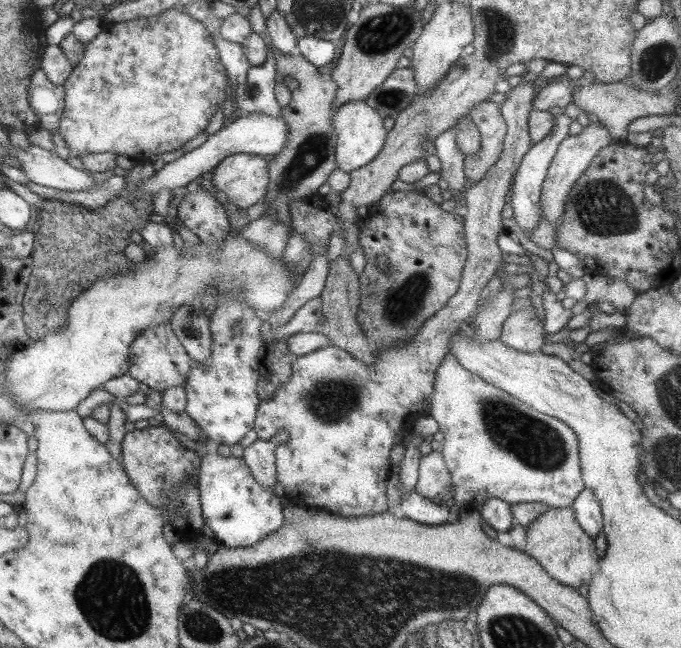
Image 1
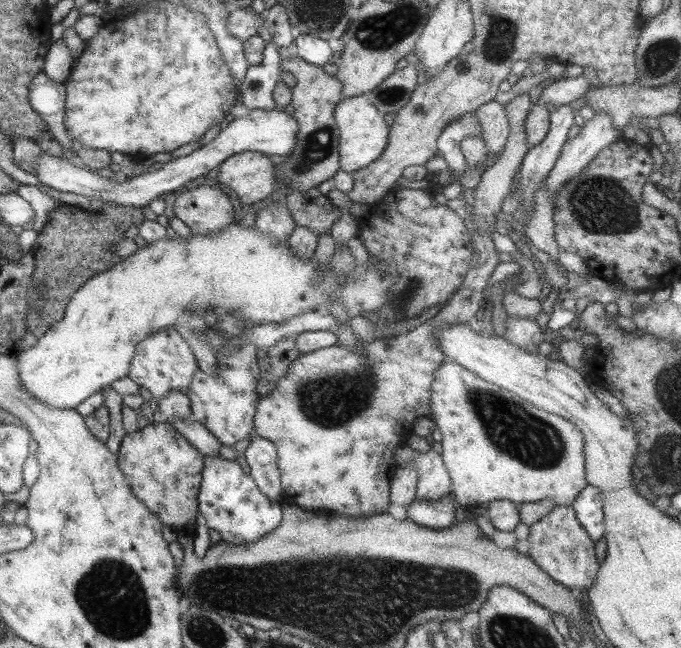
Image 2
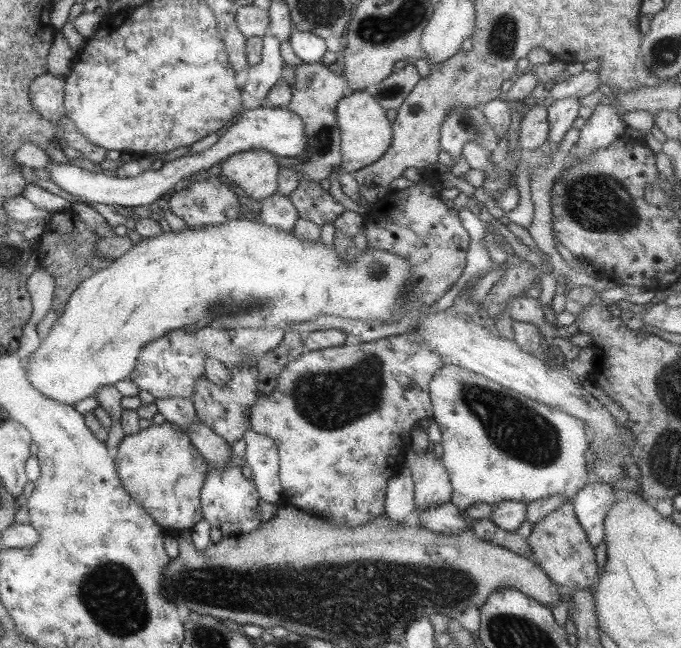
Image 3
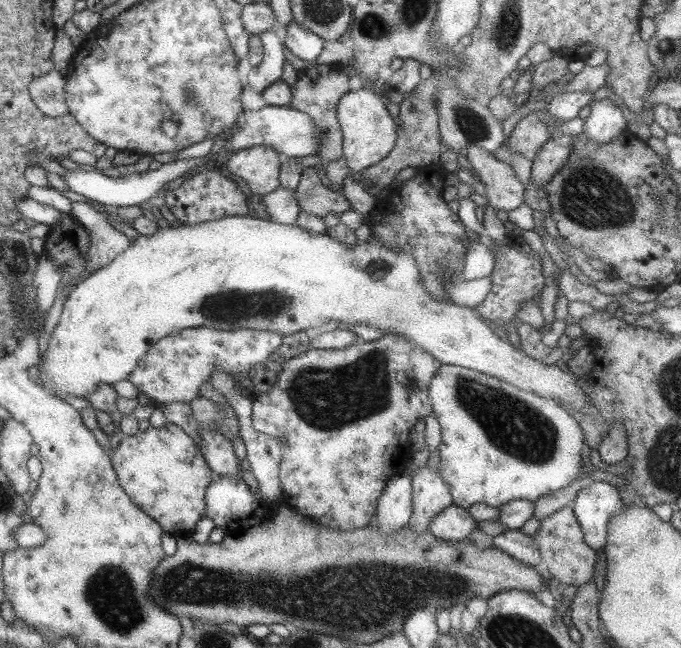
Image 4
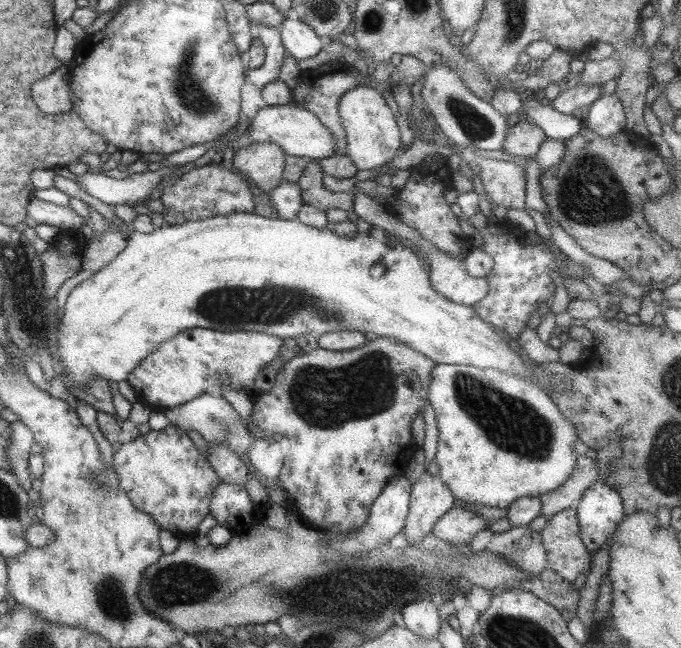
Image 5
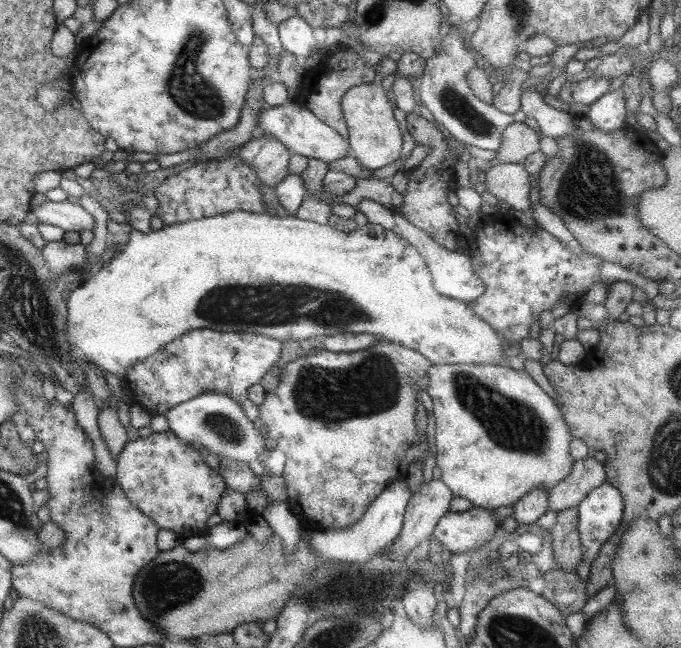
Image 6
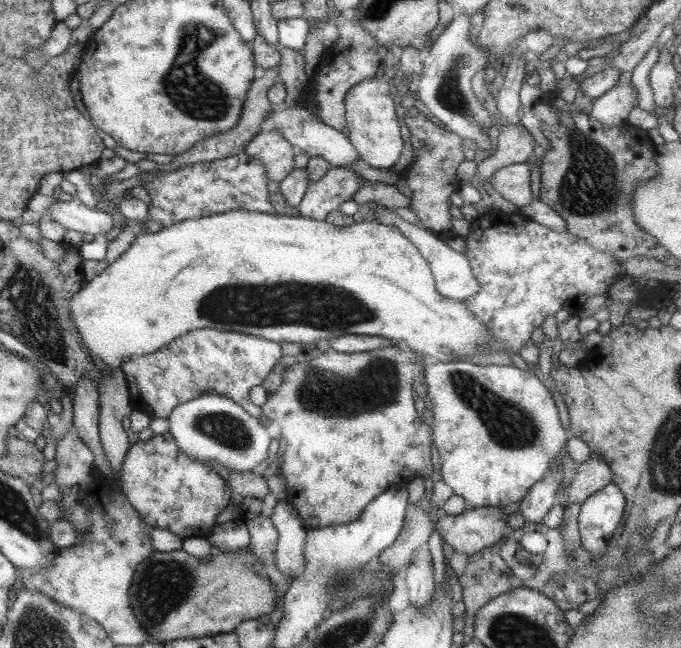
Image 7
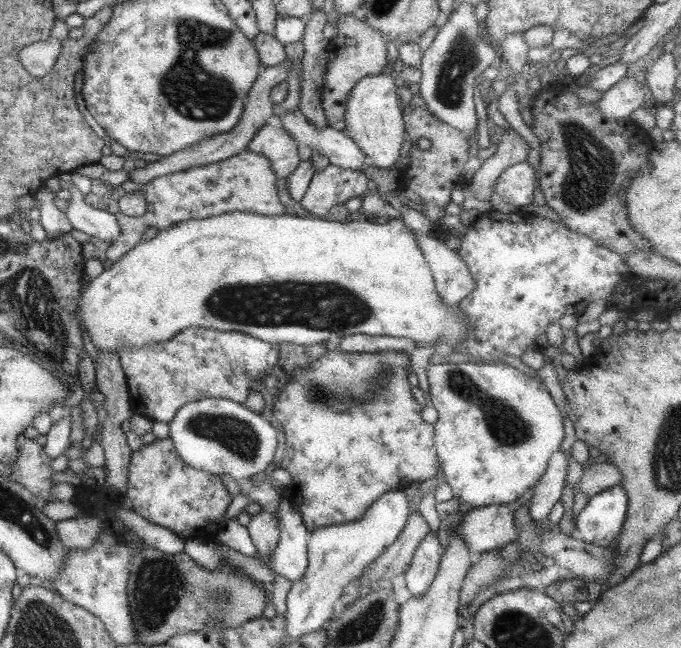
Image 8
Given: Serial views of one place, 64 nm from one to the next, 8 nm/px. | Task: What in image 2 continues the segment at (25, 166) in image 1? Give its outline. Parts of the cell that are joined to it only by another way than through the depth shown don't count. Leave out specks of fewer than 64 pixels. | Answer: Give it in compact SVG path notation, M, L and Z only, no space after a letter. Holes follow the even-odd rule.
M282 108L274 111L247 110L239 111L232 116L217 137L191 154L173 158L164 163L160 170L152 170L150 173L136 176L130 181L126 180L120 184L99 177L88 168L72 165L65 158L47 155L46 152L40 152L35 157L36 161L34 161L32 168L36 171L35 176L42 185L56 191L84 195L89 200L101 199L104 203L110 201L118 205L145 207L157 196L178 191L182 186L187 186L193 179L208 175L213 168L217 169L222 162L233 154L244 151L266 155L276 154L276 156L290 155L292 149L296 147L296 141L298 141L296 135L298 135L297 123L289 115L286 115Z

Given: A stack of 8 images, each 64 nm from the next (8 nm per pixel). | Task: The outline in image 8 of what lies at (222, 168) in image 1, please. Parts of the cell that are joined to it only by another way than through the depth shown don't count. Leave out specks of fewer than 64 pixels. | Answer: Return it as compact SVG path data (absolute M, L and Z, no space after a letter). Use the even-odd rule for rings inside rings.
M267 124L256 132L247 150L268 158L278 179L286 179L302 162L294 138L284 128Z

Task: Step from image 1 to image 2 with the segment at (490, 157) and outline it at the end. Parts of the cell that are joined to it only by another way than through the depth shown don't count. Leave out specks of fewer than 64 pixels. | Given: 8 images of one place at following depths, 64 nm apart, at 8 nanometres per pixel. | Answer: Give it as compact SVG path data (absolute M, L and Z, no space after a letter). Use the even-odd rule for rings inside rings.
M494 100L482 105L474 114L484 128L482 138L490 152L488 157L502 152L509 137L505 106Z

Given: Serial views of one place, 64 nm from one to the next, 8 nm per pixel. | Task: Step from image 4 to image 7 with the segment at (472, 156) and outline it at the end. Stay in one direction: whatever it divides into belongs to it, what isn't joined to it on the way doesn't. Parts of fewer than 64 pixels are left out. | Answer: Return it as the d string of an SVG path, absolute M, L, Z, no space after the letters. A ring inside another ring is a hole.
M528 162L512 163L497 170L489 182L500 196L521 208L535 199L531 192L530 176Z

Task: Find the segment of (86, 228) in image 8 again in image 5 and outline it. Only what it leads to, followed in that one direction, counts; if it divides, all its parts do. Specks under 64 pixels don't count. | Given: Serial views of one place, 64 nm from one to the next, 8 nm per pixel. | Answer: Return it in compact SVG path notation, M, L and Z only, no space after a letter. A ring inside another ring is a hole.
M33 197L30 203L26 205L26 212L38 225L45 224L61 229L68 227L79 229L82 224L86 224L84 218L80 214L76 214L70 205L57 205L37 197Z

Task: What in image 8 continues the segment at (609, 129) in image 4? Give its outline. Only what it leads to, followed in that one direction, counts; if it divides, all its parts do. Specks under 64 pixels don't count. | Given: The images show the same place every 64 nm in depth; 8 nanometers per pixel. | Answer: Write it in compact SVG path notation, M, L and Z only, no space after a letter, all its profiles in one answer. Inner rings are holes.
M635 76L625 77L602 95L595 108L604 119L610 121L630 118L634 110L644 106L643 88Z

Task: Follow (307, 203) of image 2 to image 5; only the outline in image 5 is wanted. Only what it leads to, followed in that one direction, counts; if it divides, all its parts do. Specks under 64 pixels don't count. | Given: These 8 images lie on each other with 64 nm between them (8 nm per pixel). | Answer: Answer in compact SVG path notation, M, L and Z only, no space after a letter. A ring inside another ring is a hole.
M317 162L307 164L303 176L297 183L302 194L303 204L314 206L316 210L330 210L330 208L342 208L348 212L353 208L354 198L350 193L332 193L323 186L324 172Z

